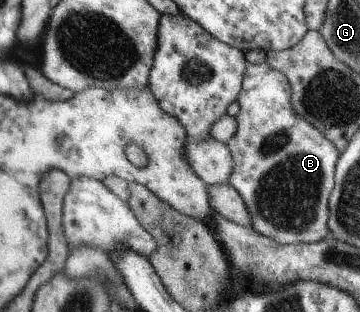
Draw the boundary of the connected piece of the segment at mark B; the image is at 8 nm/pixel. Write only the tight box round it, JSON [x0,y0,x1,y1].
[226,63,339,243]

